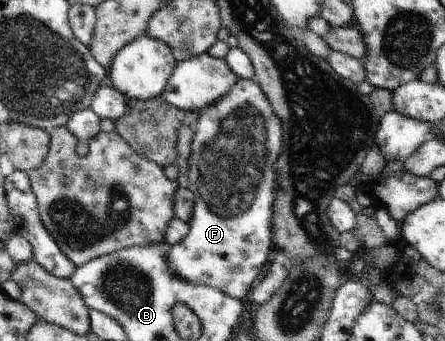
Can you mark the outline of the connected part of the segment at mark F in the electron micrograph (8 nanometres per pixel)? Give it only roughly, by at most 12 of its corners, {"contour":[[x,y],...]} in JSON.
{"contour":[[261,86],[200,111],[172,275],[241,301],[274,248],[282,144]]}

